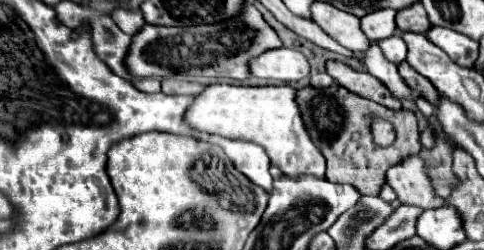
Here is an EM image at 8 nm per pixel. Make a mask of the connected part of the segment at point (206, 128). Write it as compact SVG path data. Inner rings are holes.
M214 83L204 87L204 91L194 99L194 103L184 113L184 121L194 131L262 145L272 165L276 165L288 177L314 175L322 179L326 161L306 133L306 127L294 101L294 93L296 89L292 89L290 85L250 87Z

